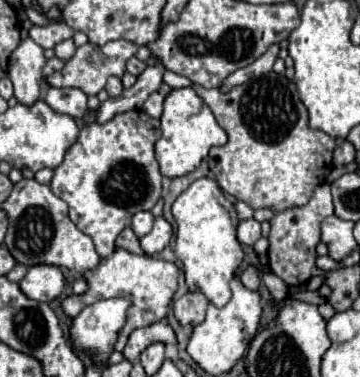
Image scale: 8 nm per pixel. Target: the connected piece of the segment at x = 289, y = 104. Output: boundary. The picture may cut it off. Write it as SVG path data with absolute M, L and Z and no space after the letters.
M169 70L163 80L171 88L193 86L197 96L201 96L215 114L219 126L227 132L227 144L211 148L207 156L209 170L223 192L247 202L251 208L271 208L273 212L283 212L307 204L313 190L327 182L333 168L331 154L337 140L323 130L309 128L307 108L299 100L297 86L283 74L267 72L231 88L229 92L201 88L191 84L185 76L177 76Z

